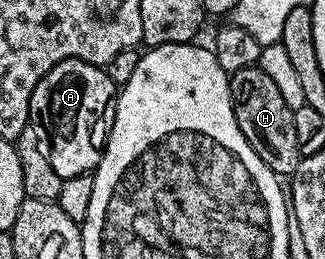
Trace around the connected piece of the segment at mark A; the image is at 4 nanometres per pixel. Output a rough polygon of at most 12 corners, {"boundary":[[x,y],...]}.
{"boundary":[[75,57],[36,83],[30,111],[65,179],[98,168],[116,86]]}

